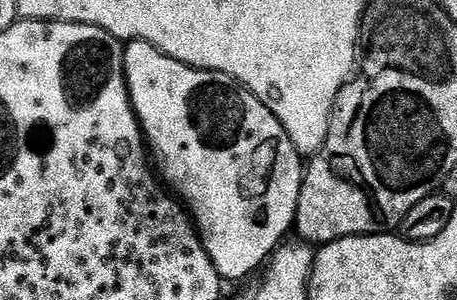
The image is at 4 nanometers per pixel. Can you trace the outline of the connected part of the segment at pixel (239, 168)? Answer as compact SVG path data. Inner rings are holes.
M139 39L125 44L124 73L132 101L132 109L136 113L138 124L142 127L142 134L146 140L149 154L152 156L153 166L156 168L161 182L184 204L197 230L198 238L201 239L212 265L216 265L218 274L222 276L223 280L230 282L230 280L236 281L248 276L259 266L260 269L285 240L284 235L291 232L302 188L304 159L292 145L284 125L280 125L280 121L270 112L268 105L261 103L248 88L243 87L232 77L219 71L205 71L199 67L190 67L186 63L168 57L160 49L153 47L151 43L145 43Z

